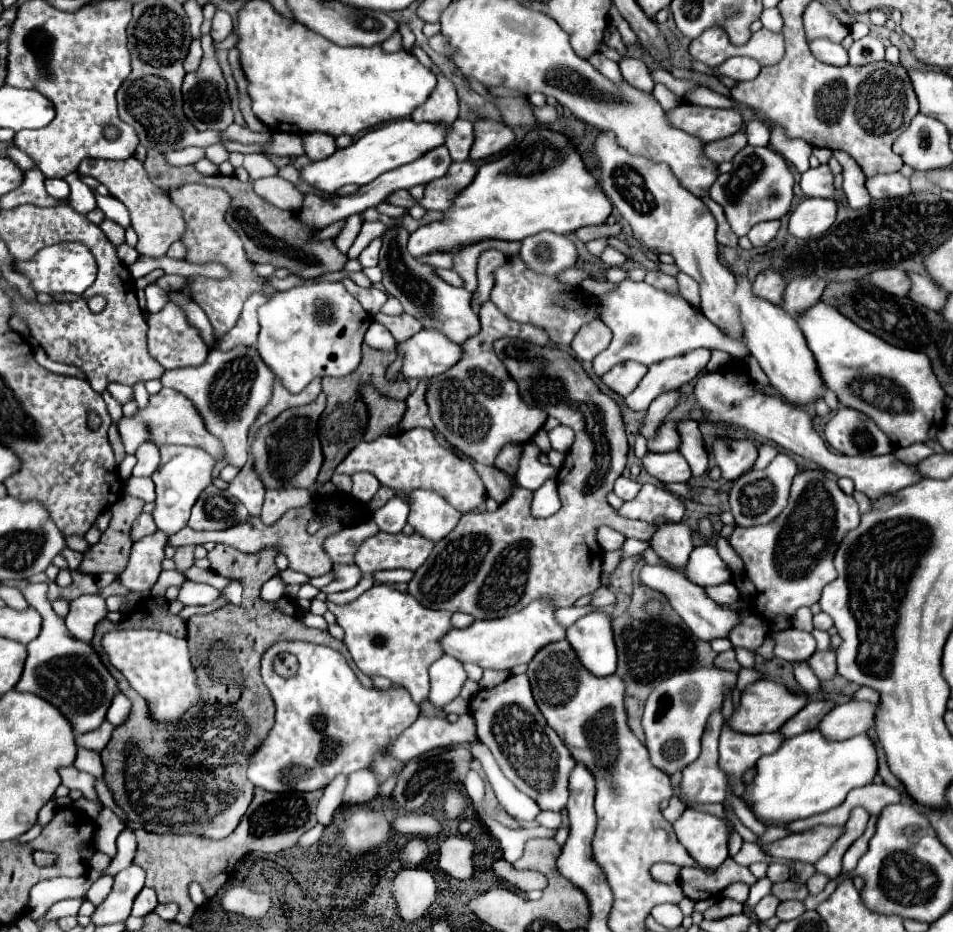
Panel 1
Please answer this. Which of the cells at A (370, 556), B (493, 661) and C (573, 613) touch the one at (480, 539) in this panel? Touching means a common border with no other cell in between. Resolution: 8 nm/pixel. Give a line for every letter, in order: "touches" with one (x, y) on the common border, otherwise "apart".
A: touches (426, 558)
B: touches (521, 608)
C: touches (566, 606)

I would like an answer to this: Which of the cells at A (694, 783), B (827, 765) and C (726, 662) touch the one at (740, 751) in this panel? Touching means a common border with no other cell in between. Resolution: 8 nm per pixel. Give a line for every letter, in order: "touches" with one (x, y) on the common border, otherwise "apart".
A: touches (718, 753)
B: touches (770, 754)
C: apart

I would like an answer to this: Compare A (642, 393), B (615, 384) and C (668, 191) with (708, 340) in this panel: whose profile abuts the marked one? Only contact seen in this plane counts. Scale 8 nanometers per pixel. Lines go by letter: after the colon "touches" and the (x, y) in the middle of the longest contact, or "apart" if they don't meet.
A: touches (678, 355)
B: touches (625, 362)
C: touches (718, 327)

